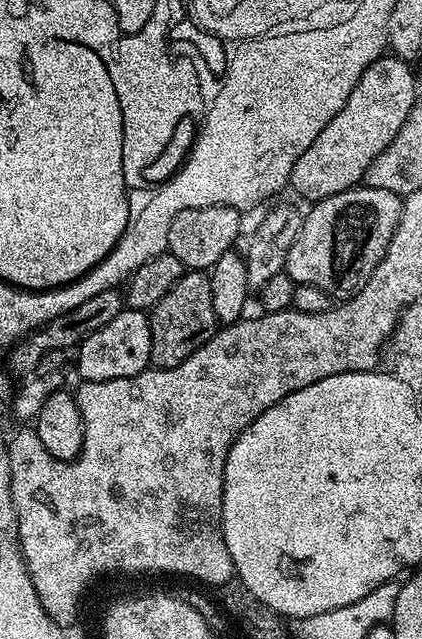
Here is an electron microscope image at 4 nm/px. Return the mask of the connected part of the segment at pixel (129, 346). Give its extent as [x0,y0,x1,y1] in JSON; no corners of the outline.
[76,310,150,382]

